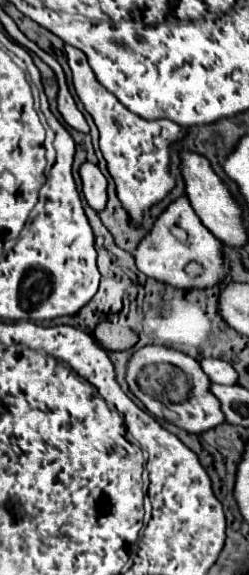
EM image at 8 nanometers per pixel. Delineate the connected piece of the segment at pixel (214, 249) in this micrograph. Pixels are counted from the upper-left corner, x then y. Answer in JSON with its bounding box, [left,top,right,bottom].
[135,196,227,288]

